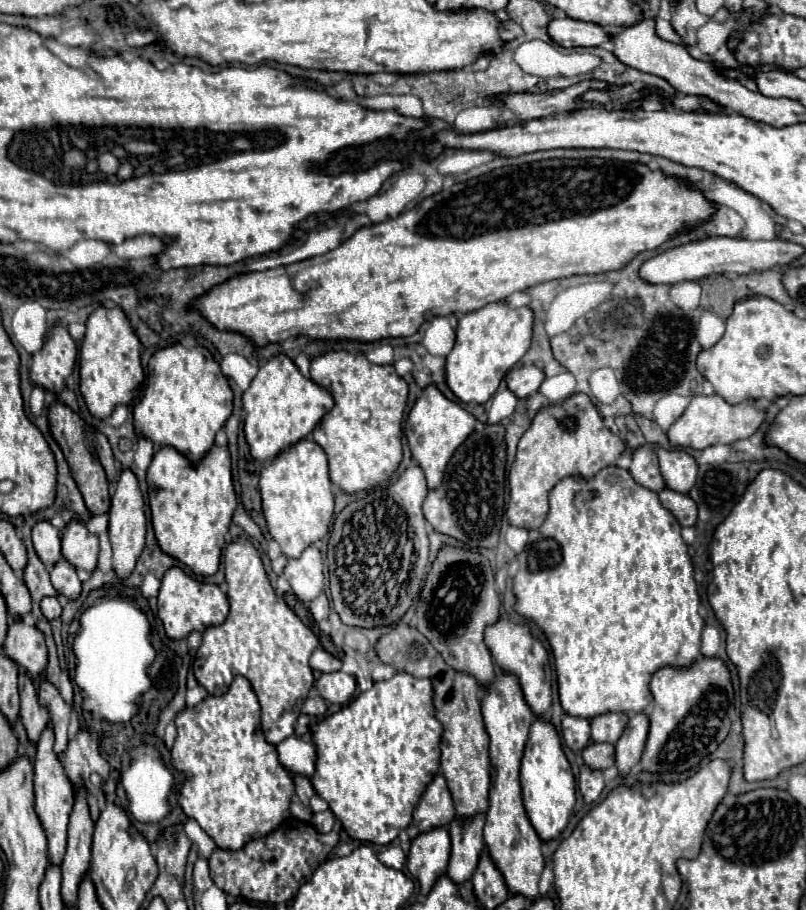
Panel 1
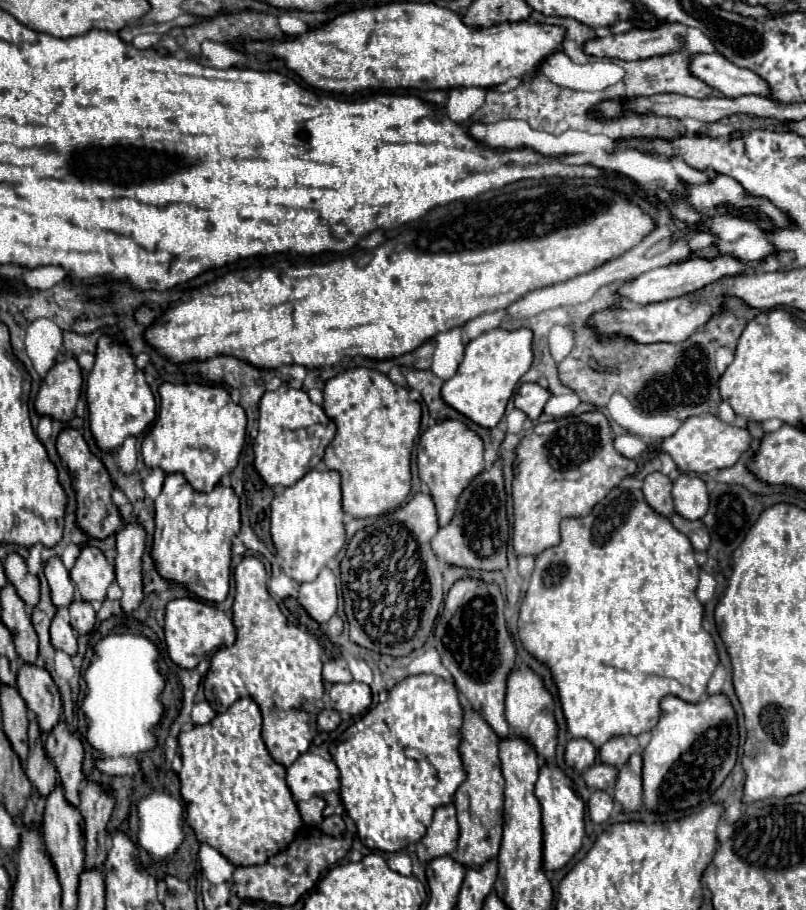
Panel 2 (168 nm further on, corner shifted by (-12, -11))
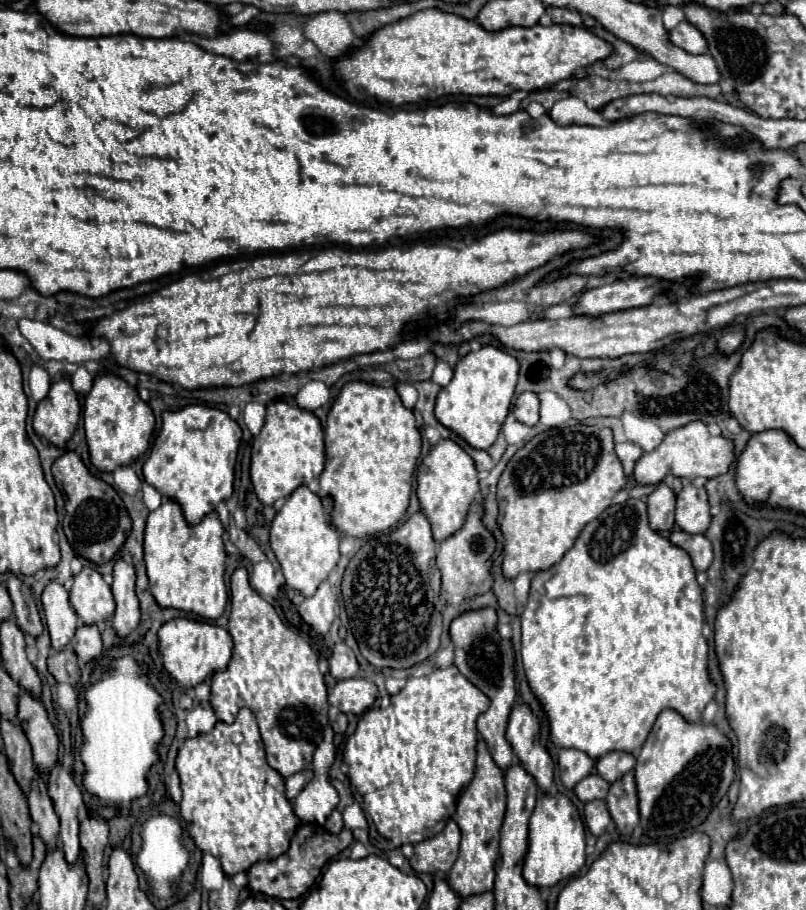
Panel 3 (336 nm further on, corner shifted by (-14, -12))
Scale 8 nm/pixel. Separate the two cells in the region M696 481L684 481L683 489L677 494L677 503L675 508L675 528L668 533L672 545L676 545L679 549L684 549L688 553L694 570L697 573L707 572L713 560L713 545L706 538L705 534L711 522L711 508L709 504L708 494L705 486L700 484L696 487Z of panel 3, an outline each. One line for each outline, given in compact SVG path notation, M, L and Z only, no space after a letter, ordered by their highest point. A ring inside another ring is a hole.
M684 481L683 489L677 494L677 503L675 508L675 526L680 530L691 533L692 535L706 534L711 522L711 508L708 494L705 486L700 484L696 487L696 481Z
M675 527L668 533L672 545L684 549L688 553L694 570L697 573L707 572L713 560L713 545L706 538L705 534L692 535Z

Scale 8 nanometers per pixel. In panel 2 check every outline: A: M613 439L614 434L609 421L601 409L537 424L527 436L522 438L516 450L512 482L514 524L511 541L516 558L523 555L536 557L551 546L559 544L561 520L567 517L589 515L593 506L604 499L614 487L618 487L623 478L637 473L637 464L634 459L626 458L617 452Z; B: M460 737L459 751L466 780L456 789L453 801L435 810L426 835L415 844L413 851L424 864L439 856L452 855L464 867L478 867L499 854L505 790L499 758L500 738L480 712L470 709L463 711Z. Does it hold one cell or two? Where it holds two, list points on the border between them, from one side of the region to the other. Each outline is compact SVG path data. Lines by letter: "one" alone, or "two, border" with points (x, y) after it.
A: one
B: two, border (453, 801), (458, 825), (458, 839), (452, 854)

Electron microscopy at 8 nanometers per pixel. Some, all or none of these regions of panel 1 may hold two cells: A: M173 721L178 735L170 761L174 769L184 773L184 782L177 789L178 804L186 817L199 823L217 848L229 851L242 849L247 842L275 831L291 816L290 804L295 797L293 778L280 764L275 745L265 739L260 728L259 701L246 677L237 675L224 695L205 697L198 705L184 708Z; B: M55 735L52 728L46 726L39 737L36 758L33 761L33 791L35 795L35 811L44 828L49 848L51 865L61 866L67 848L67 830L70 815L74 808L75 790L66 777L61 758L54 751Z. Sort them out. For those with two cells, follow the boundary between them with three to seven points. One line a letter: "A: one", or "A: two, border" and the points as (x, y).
A: one
B: one

